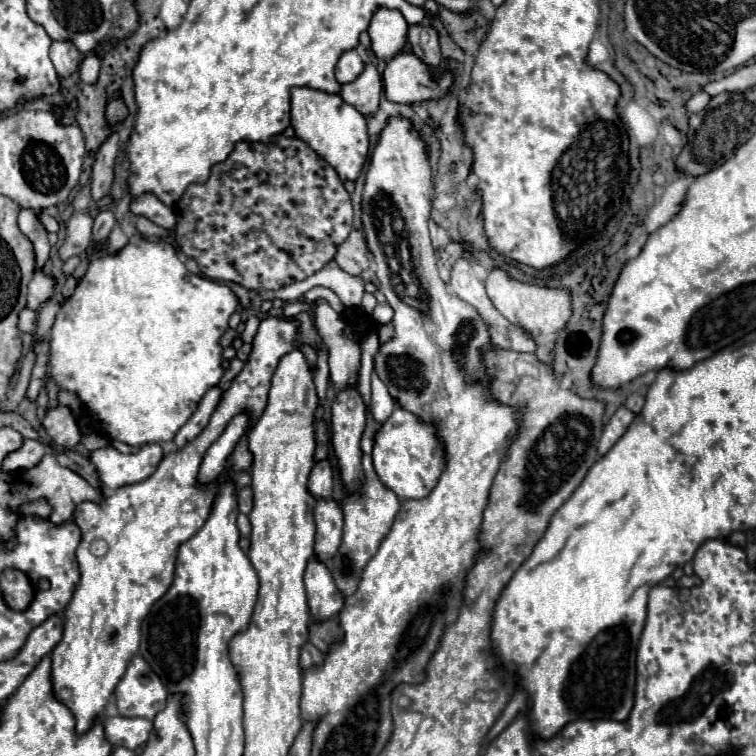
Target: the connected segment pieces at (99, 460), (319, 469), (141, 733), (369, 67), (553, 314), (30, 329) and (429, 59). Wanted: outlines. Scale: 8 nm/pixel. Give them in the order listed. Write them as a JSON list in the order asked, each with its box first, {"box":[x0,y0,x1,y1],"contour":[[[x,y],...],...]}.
[{"box":[91,443,163,489],"contour":[[[157,443],[143,445],[135,455],[123,455],[111,445],[91,453],[91,461],[95,463],[99,479],[107,489],[119,489],[147,479],[161,459],[163,449]]]},{"box":[309,459,333,497],"contour":[[[329,459],[317,461],[309,475],[309,491],[313,497],[331,497],[333,491],[333,467]]]},{"box":[103,717,153,749],"contour":[[[107,717],[103,719],[103,729],[105,729],[105,739],[117,747],[127,747],[127,749],[137,749],[149,739],[149,733],[153,729],[153,723],[143,717]]]},{"box":[341,63,383,117],"contour":[[[367,63],[363,73],[341,87],[341,97],[353,105],[357,111],[361,111],[365,117],[371,117],[379,109],[379,97],[383,91],[383,81],[373,63]]]},{"box":[485,267,573,365],"contour":[[[493,267],[485,281],[485,289],[489,299],[493,301],[495,309],[513,325],[519,325],[537,345],[537,359],[545,365],[553,365],[555,361],[555,343],[557,335],[565,325],[569,323],[569,317],[573,315],[573,303],[569,297],[569,289],[565,287],[541,287],[541,285],[527,285],[523,281],[513,279],[505,269]]]},{"box":[19,309,35,333],"contour":[[[23,309],[19,313],[19,331],[21,333],[35,333],[35,311]]]},{"box":[409,25,441,69],"contour":[[[411,25],[409,27],[409,45],[411,51],[423,59],[431,69],[437,69],[441,63],[441,51],[439,51],[439,35],[433,25]]]}]

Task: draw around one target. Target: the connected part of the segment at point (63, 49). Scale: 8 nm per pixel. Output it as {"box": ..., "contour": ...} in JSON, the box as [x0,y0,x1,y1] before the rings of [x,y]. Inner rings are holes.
{"box":[51,41,81,77],"contour":[[[53,41],[51,45],[51,61],[61,77],[69,77],[79,69],[81,63],[81,53],[71,41]]]}

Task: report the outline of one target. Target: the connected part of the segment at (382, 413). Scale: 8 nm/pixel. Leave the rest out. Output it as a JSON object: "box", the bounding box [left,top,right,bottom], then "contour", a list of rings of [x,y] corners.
{"box":[371,373,395,423],"contour":[[[373,373],[371,377],[371,415],[377,423],[383,423],[395,409],[393,397],[387,393],[383,381]]]}

